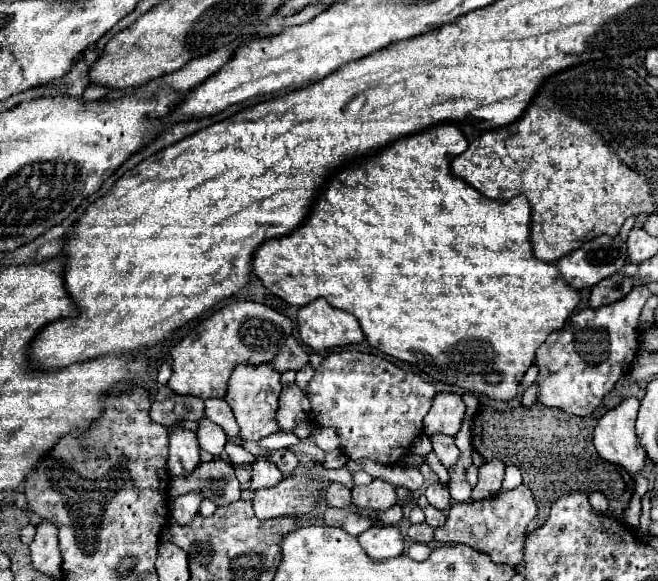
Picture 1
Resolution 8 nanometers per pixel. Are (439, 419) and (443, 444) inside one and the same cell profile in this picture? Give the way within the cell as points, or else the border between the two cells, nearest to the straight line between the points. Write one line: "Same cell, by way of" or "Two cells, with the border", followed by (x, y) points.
Two cells, with the border (431, 437), (432, 435), (438, 433), (455, 436)

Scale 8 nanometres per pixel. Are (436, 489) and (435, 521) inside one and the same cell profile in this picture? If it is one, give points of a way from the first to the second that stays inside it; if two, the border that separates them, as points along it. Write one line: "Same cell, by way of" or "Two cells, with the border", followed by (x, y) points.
Two cells, with the border (424, 494), (426, 496), (426, 499), (434, 507), (436, 507), (436, 509), (439, 509), (440, 511), (446, 513)

